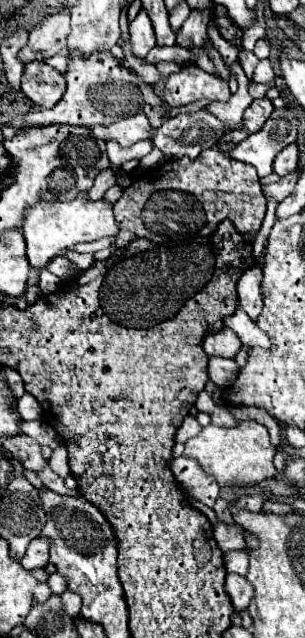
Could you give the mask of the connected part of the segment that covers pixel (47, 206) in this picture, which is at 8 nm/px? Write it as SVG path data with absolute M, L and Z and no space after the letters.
M81 193L75 201L69 203L41 201L27 211L23 223L23 237L27 241L27 259L35 269L45 269L53 257L63 255L77 243L95 241L105 235L117 235L117 231L119 227L111 215L111 205L107 205L103 199L87 203L85 193Z

